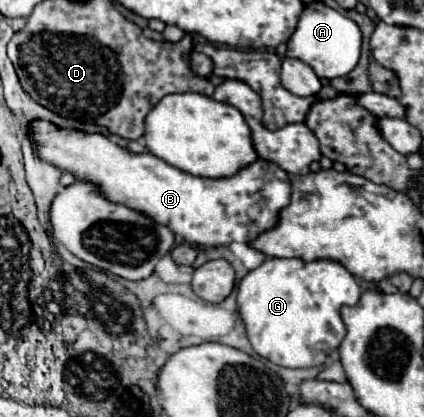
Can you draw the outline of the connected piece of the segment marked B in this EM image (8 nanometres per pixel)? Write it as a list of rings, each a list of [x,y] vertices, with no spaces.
[[[34,121],[32,123],[32,135],[34,135],[34,141],[38,145],[38,155],[44,161],[48,161],[48,163],[52,163],[64,171],[70,171],[80,181],[96,183],[100,187],[100,191],[110,201],[128,205],[128,207],[144,213],[146,217],[154,219],[156,223],[170,227],[176,235],[184,237],[188,243],[194,243],[194,245],[218,247],[218,245],[228,245],[232,241],[248,243],[254,237],[258,237],[262,231],[270,229],[276,223],[280,209],[290,203],[288,173],[282,171],[278,165],[264,161],[264,159],[258,159],[256,163],[240,169],[234,177],[204,179],[204,177],[194,177],[186,171],[180,171],[180,169],[168,165],[166,161],[162,161],[150,153],[136,155],[128,149],[120,149],[118,145],[110,143],[108,137],[102,137],[98,133],[86,135],[80,131],[64,131],[64,129],[58,129],[46,121]]]

